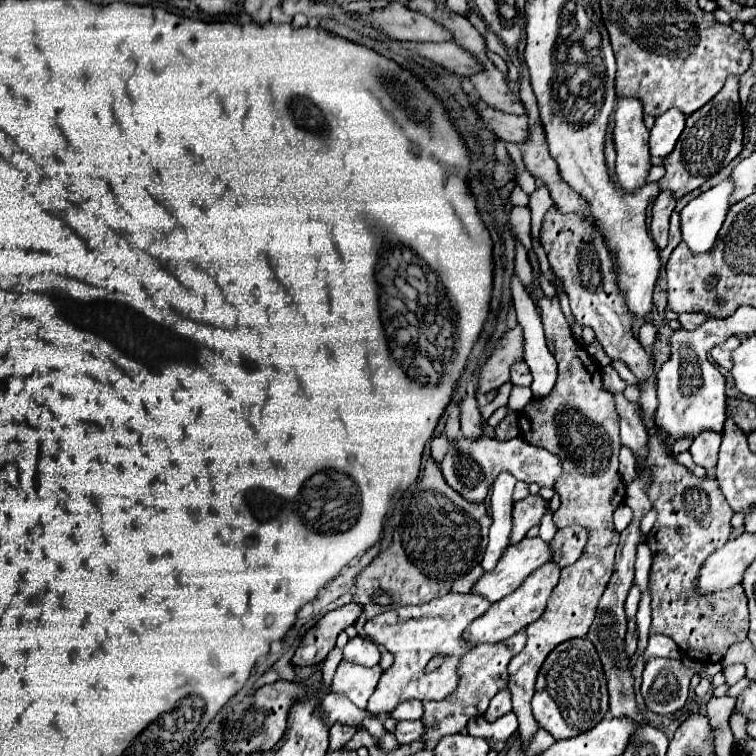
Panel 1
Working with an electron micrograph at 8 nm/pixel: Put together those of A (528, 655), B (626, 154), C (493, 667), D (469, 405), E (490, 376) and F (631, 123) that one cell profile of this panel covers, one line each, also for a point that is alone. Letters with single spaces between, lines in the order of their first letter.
A
B F
C
D
E

